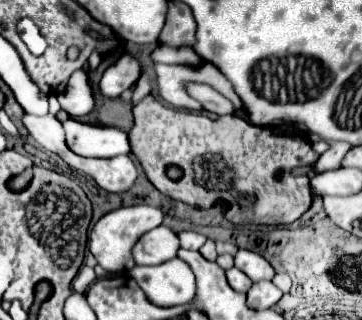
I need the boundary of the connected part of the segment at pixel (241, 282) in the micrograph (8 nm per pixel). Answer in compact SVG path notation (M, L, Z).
M229 268L227 270L227 282L229 282L229 286L233 288L233 290L237 290L237 292L247 292L249 288L251 288L251 280L249 280L249 276L247 274L243 274L239 268Z

